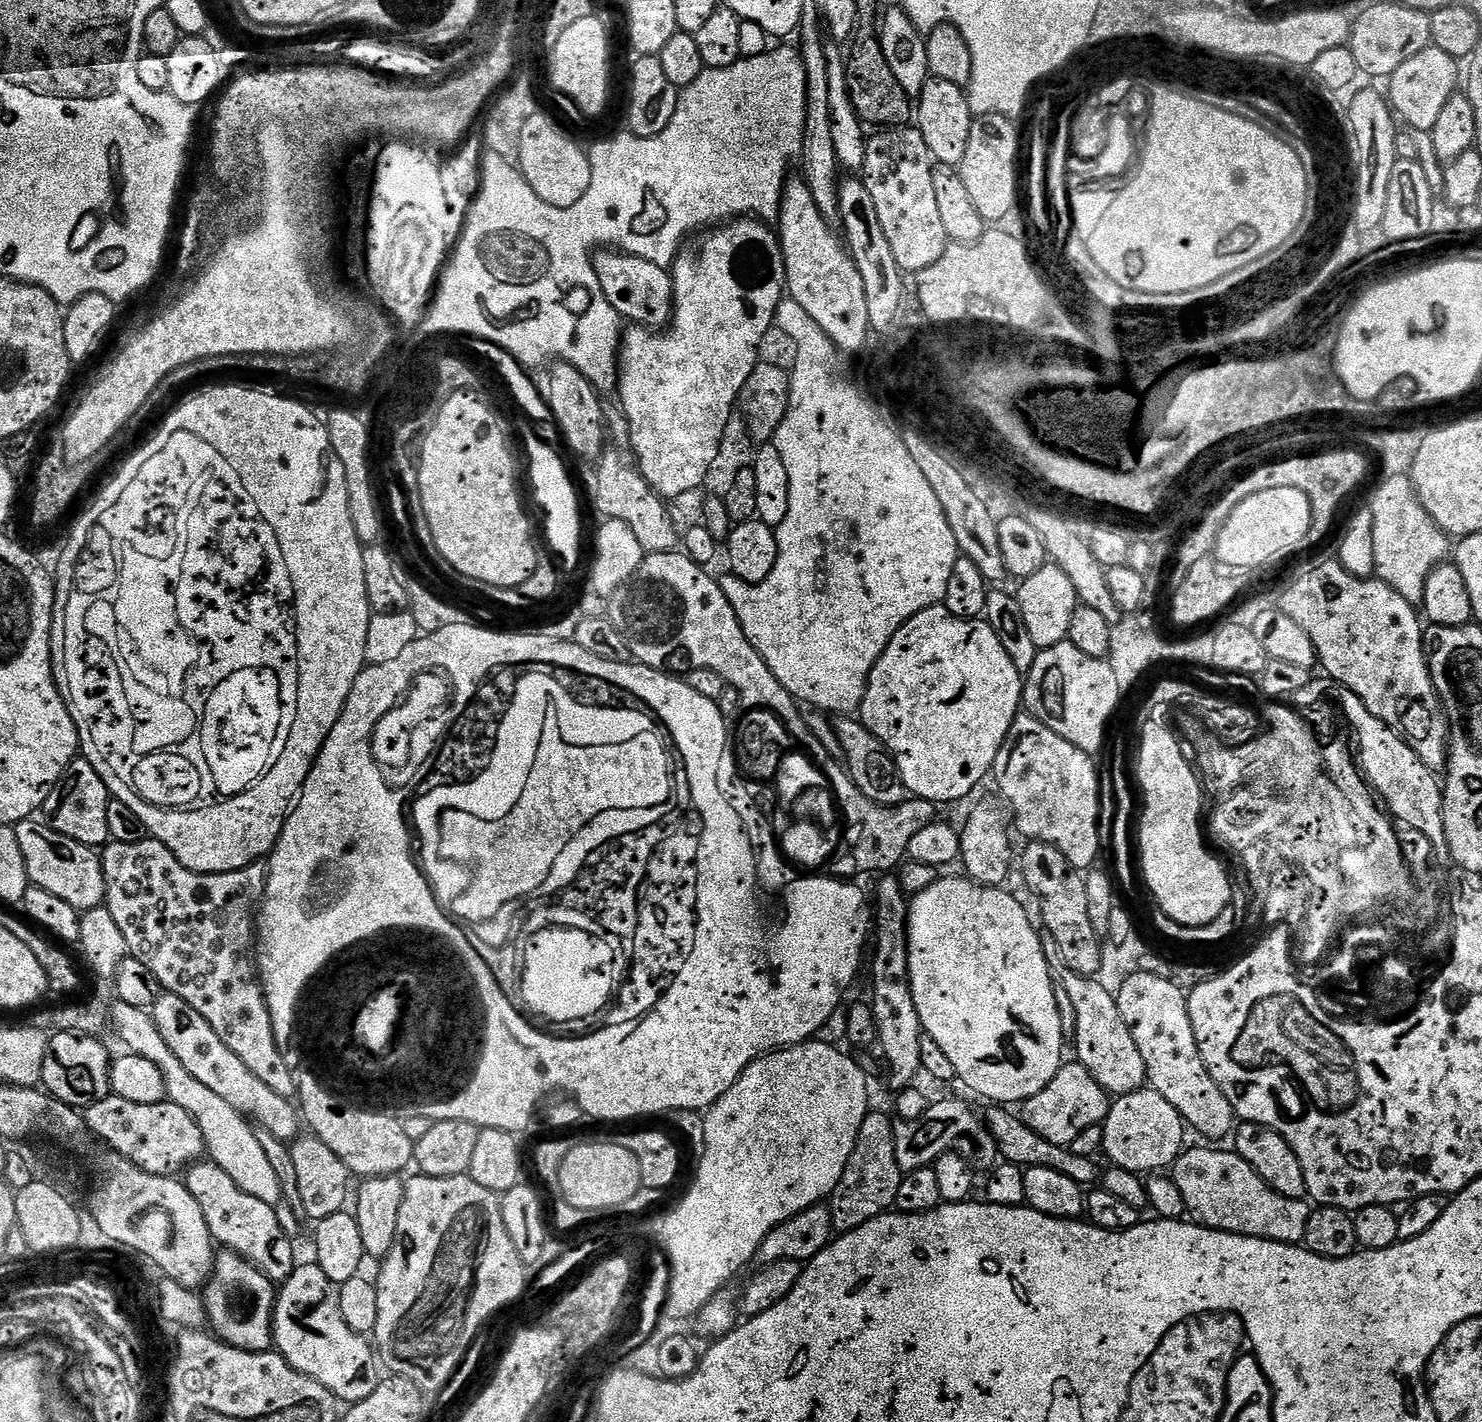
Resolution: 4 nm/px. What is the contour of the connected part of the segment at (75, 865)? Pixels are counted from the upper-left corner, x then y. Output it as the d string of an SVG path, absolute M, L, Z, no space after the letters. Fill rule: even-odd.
M29 818L15 825L29 881L37 888L50 890L54 898L70 902L70 906L74 906L81 914L101 907L105 903L106 882L97 849L88 848L82 842L74 842L74 838L66 838L66 834L58 834L51 823L39 824L38 821Z

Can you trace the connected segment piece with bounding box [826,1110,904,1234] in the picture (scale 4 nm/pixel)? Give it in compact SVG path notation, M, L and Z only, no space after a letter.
M869 1111L862 1122L862 1130L858 1130L850 1162L846 1162L846 1170L842 1170L842 1178L838 1178L838 1186L834 1186L826 1204L832 1215L833 1233L849 1232L895 1209L898 1186L902 1186L904 1173L898 1166L894 1150L894 1120L889 1116L884 1112Z

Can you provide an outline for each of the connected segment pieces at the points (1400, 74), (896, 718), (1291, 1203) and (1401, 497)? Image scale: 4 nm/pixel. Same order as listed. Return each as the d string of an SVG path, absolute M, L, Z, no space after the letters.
M1429 46L1426 50L1422 50L1422 54L1414 54L1410 62L1402 62L1402 66L1394 70L1394 74L1387 81L1386 96L1392 105L1393 113L1403 123L1405 120L1408 128L1432 131L1438 114L1445 109L1446 102L1457 95L1456 83L1459 80L1461 83L1462 68L1456 64L1459 64L1457 57L1446 54L1446 50Z
M937 606L914 614L914 618L910 618L910 622L906 622L898 630L898 634L894 634L894 638L886 646L882 658L878 658L878 662L870 674L868 689L864 695L864 703L860 706L859 715L862 717L864 727L870 729L884 743L884 747L896 761L896 769L900 771L905 789L913 797L930 800L937 806L943 806L943 804L950 803L951 800L966 799L987 776L989 779L990 773L996 767L998 750L1002 750L1002 742L1006 742L1006 734L1010 734L1010 726L1016 721L1016 717L1021 715L1023 698L1022 673L1016 669L1014 662L1010 662L1010 654L1006 654L1002 642L998 642L998 634L994 634L994 630L990 630L987 620L954 618L954 614L950 614L950 610Z
M1204 1146L1208 1148L1192 1148L1181 1151L1180 1157L1170 1169L1170 1175L1178 1186L1184 1199L1187 1215L1195 1223L1202 1224L1206 1228L1217 1228L1219 1232L1233 1232L1239 1236L1253 1236L1263 1240L1273 1240L1283 1244L1299 1245L1306 1234L1306 1222L1310 1218L1312 1208L1307 1199L1295 1200L1278 1194L1246 1162L1235 1150L1223 1152L1220 1146Z
M1407 475L1389 476L1384 482L1370 501L1374 518L1375 575L1382 583L1398 590L1406 602L1420 606L1424 603L1426 578L1449 559L1450 537L1426 514Z

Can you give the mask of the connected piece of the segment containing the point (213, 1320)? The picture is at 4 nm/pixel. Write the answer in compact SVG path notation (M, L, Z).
M221 1251L212 1266L212 1276L202 1289L211 1331L231 1348L247 1352L266 1352L273 1347L272 1315L278 1288L237 1252Z

